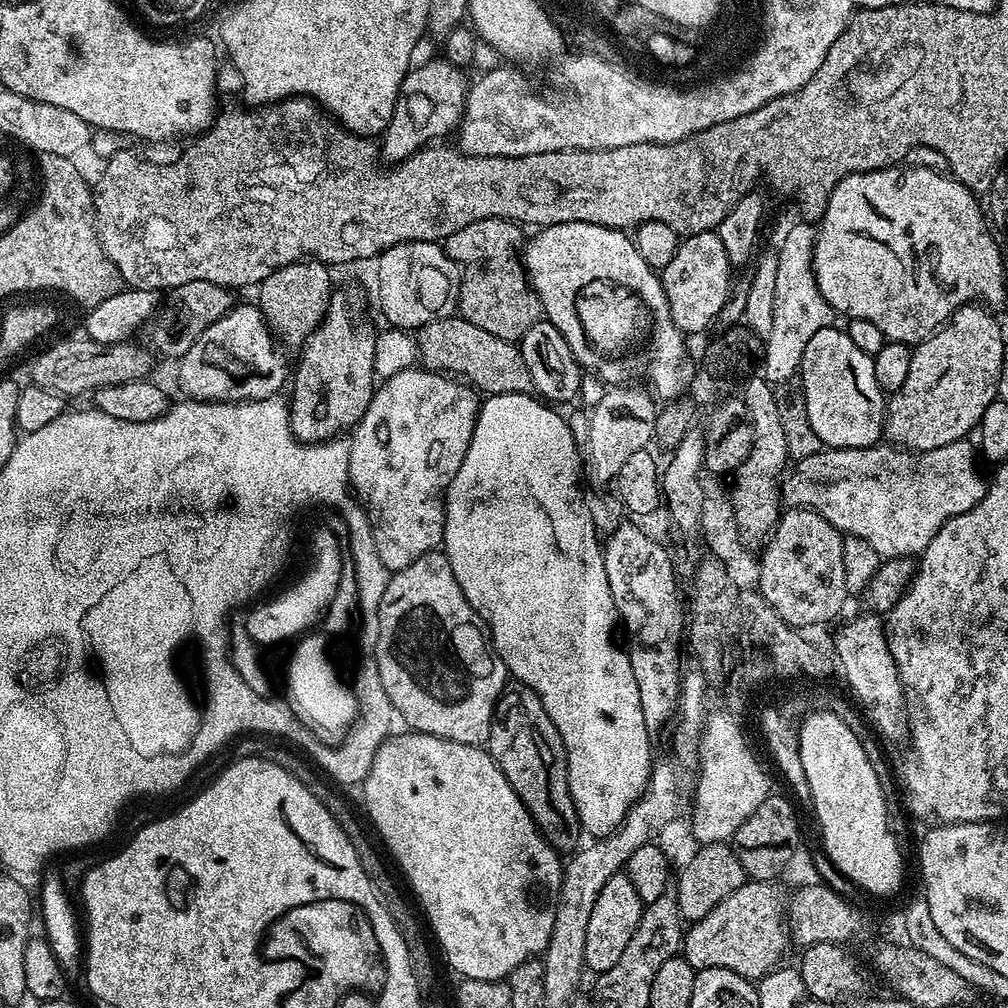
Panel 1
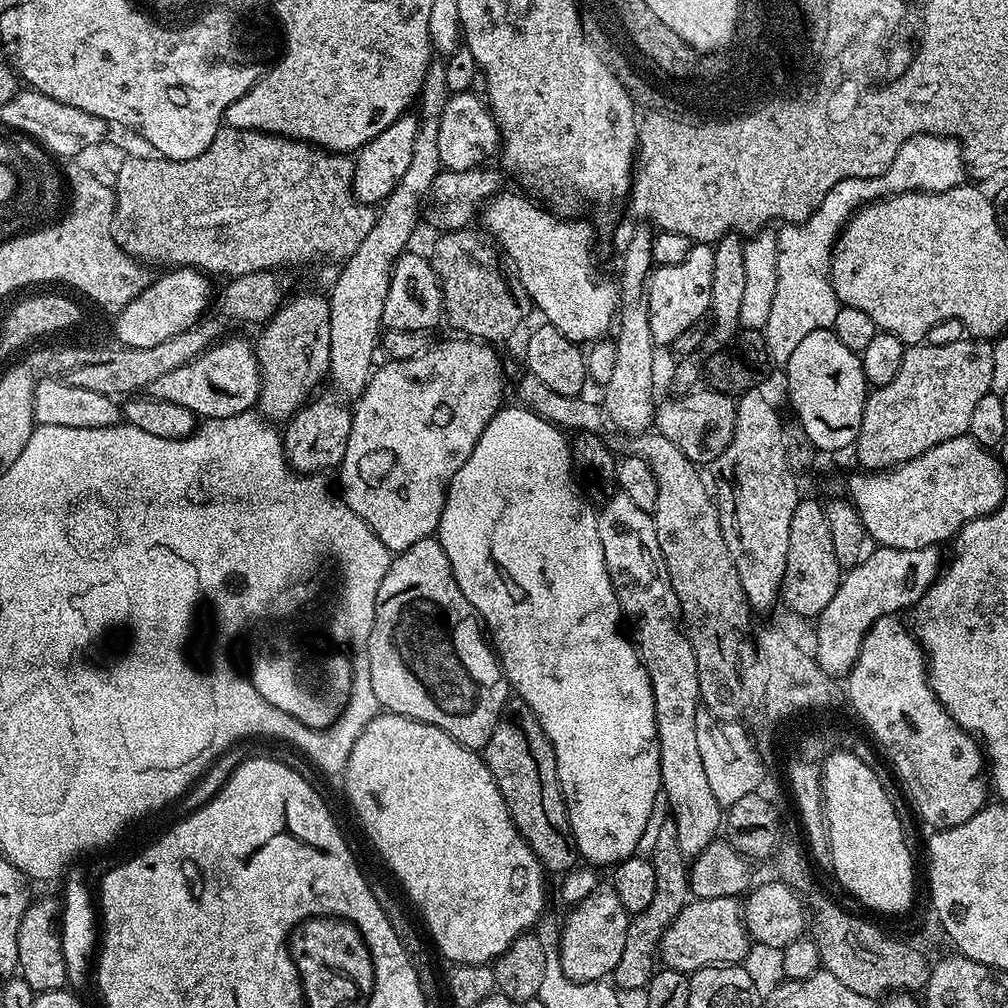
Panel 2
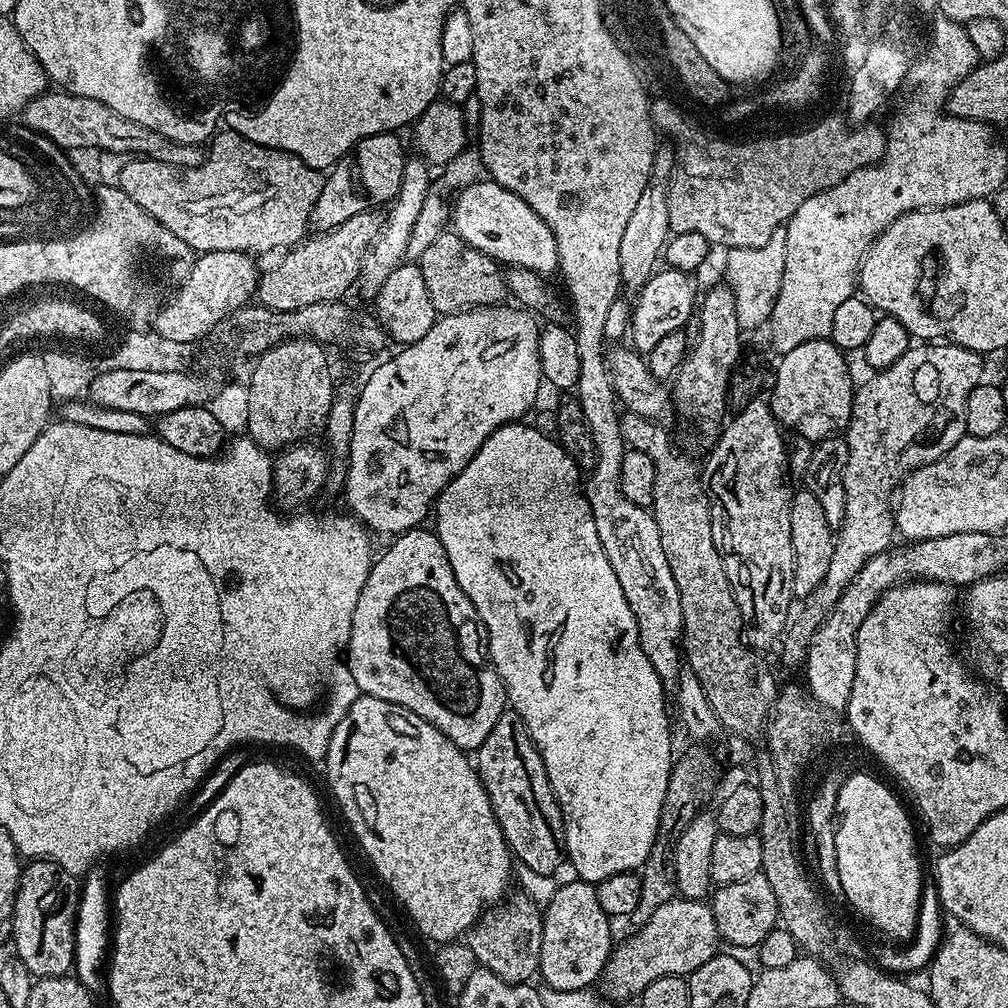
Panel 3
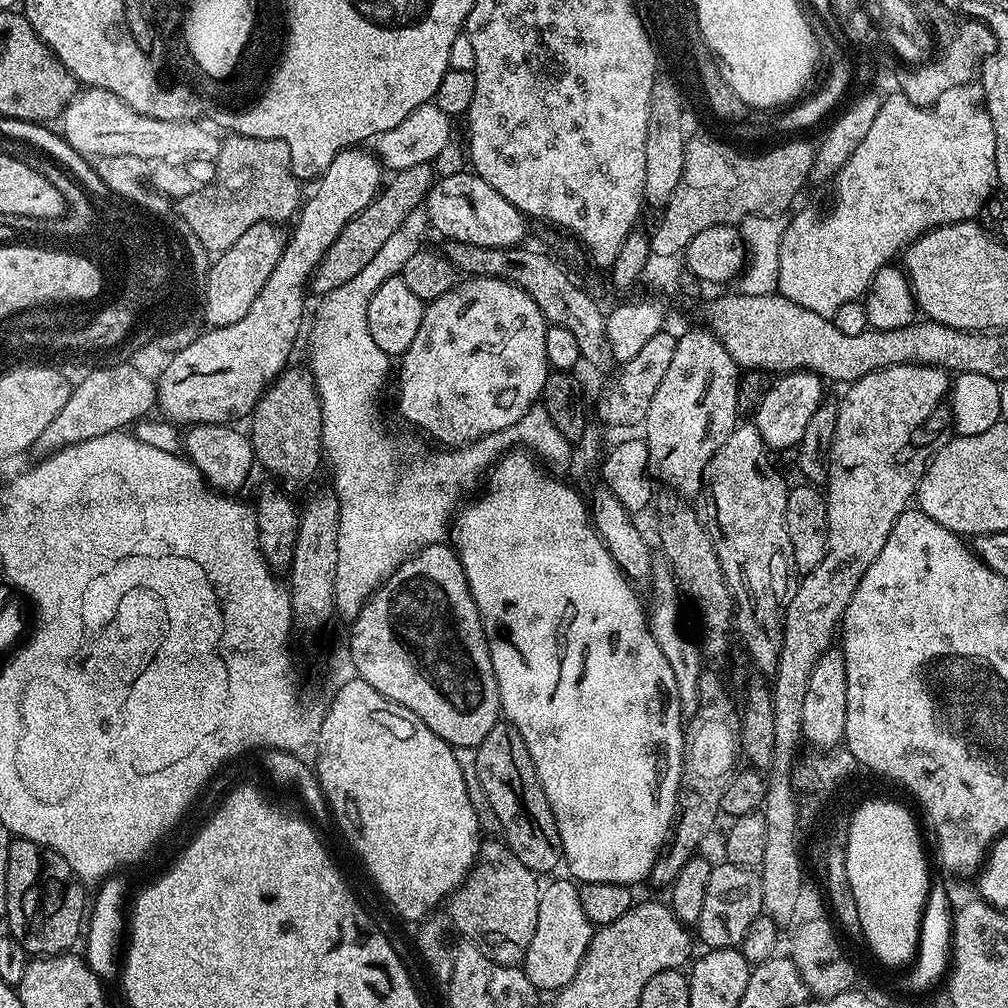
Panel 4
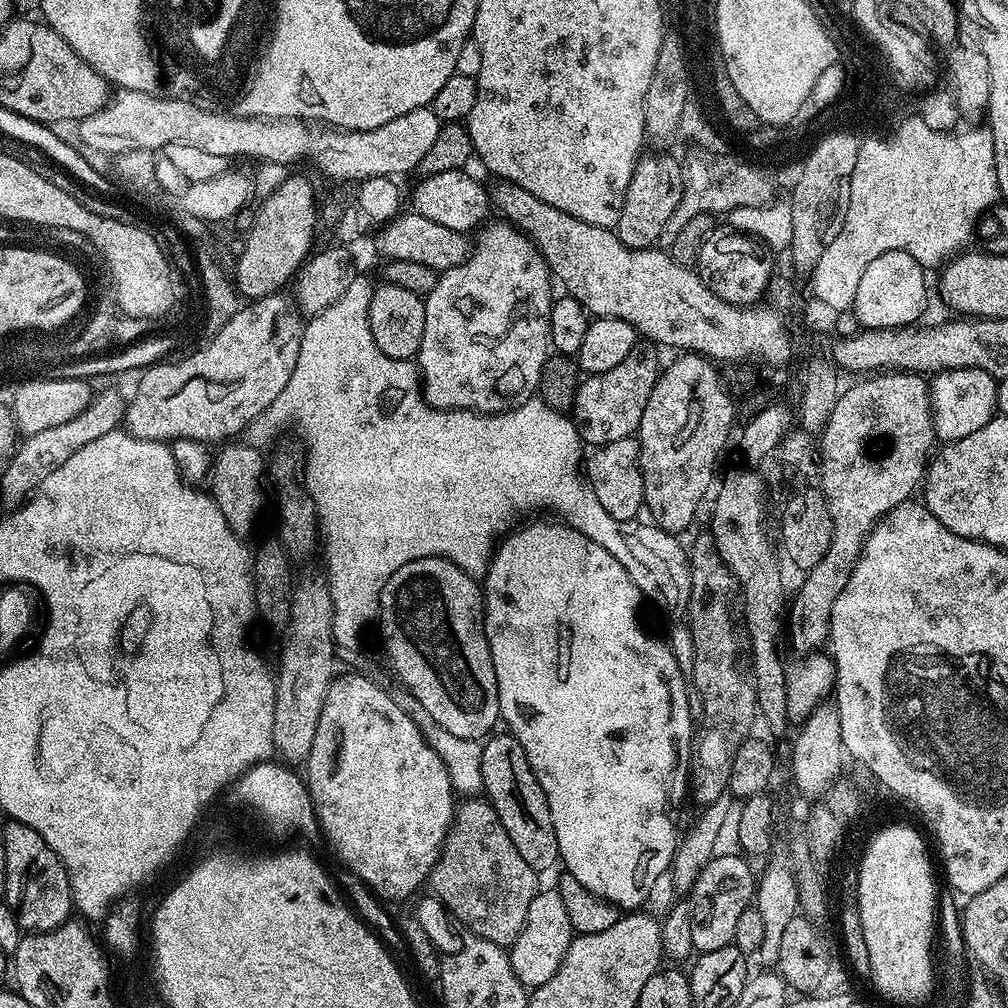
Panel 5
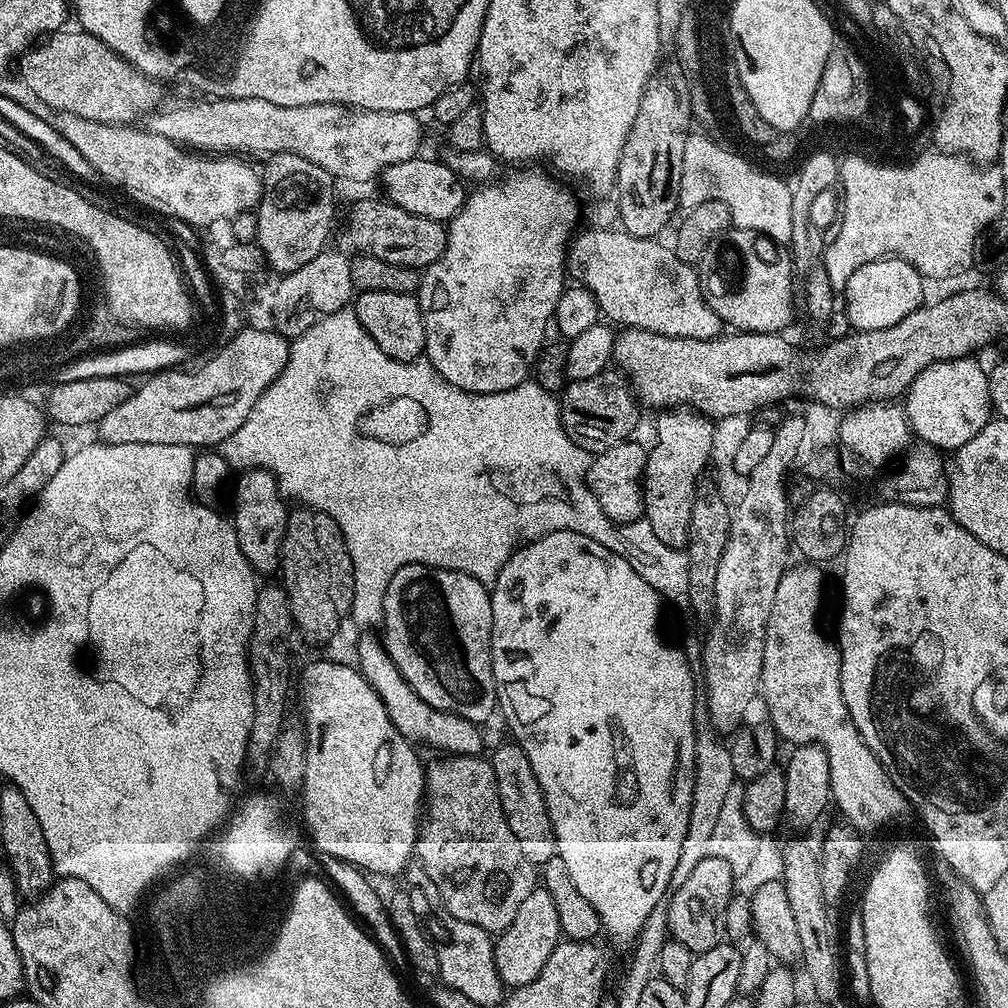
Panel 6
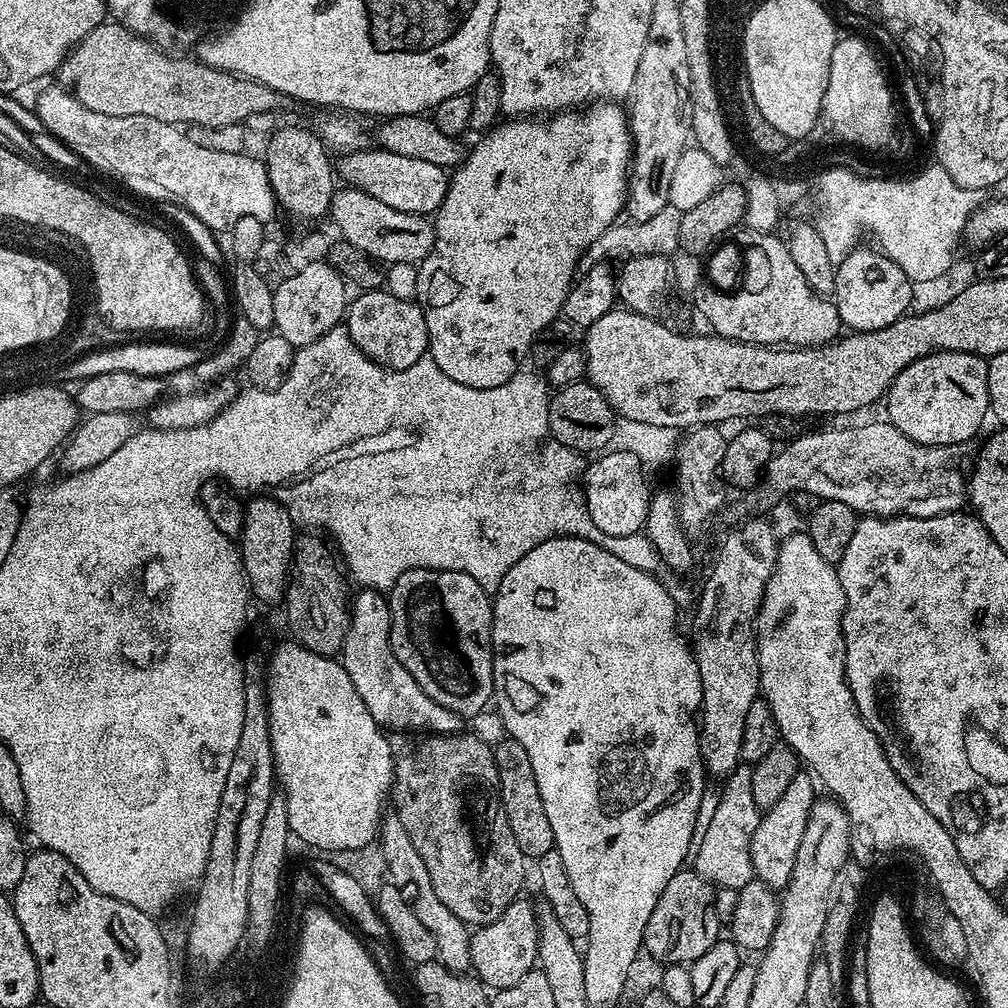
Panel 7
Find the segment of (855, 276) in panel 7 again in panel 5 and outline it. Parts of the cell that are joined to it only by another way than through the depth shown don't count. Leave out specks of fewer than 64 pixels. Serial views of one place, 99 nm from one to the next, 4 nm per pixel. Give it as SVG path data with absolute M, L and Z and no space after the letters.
M902 250L878 254L866 266L858 282L858 294L854 294L851 310L856 313L859 327L907 328L923 321L920 319L928 308L928 280L924 276L927 276L926 269Z

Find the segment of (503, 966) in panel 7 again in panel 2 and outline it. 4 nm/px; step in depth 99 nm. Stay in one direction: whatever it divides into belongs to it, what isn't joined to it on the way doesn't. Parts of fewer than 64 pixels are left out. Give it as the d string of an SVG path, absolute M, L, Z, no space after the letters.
M598 886L582 902L571 905L564 929L560 932L560 951L562 974L575 983L594 983L603 981L615 973L618 958L626 950L626 934L630 914L622 906L618 894L611 886Z

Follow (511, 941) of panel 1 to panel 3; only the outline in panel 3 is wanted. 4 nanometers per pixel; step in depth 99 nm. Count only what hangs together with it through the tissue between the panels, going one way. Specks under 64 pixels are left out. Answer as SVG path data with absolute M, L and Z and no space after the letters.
M361 694L350 706L342 722L338 722L338 726L332 731L328 755L322 761L323 767L328 767L328 784L332 787L332 792L336 795L336 800L340 803L340 808L344 811L344 816L348 819L361 850L368 855L373 870L380 875L381 882L396 895L397 902L408 911L408 916L416 923L417 930L426 939L436 940L437 945L459 941L476 925L476 921L485 915L486 910L499 905L505 899L509 891L508 883L512 880L512 864L514 865L512 849L502 834L500 823L490 806L490 798L482 786L479 774L476 773L473 761L469 757L467 760L464 756L467 756L465 749L450 742L450 738L446 738L434 726L430 726L430 722L418 718L418 714L397 704L386 702L382 698Z

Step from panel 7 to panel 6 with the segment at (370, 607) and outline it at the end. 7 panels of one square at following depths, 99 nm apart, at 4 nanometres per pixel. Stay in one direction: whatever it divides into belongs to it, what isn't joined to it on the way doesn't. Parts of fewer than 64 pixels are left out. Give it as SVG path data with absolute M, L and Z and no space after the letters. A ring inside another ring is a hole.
M364 634L356 646L356 668L380 696L390 720L403 737L413 744L428 744L447 755L477 756L483 753L482 731L472 720L461 715L438 711L418 698L406 682L397 664L390 658L379 637ZM420 743L420 744L419 744Z

